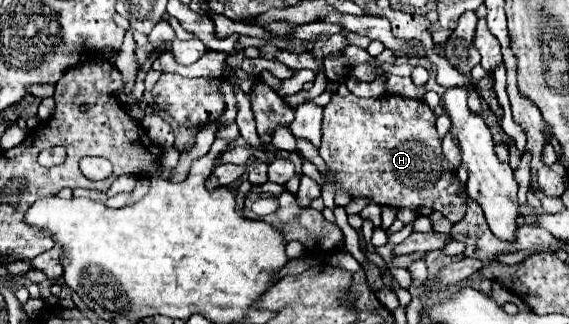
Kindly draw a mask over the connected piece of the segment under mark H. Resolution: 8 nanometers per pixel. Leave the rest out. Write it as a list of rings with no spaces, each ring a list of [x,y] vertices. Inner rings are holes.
[[[333,95],[331,101],[323,107],[323,143],[319,147],[319,155],[325,159],[331,173],[353,199],[367,197],[377,205],[387,205],[393,209],[415,211],[419,207],[431,207],[451,223],[459,223],[467,213],[467,193],[457,173],[447,165],[435,121],[437,115],[423,99],[411,99],[403,95],[383,95],[381,99]]]

